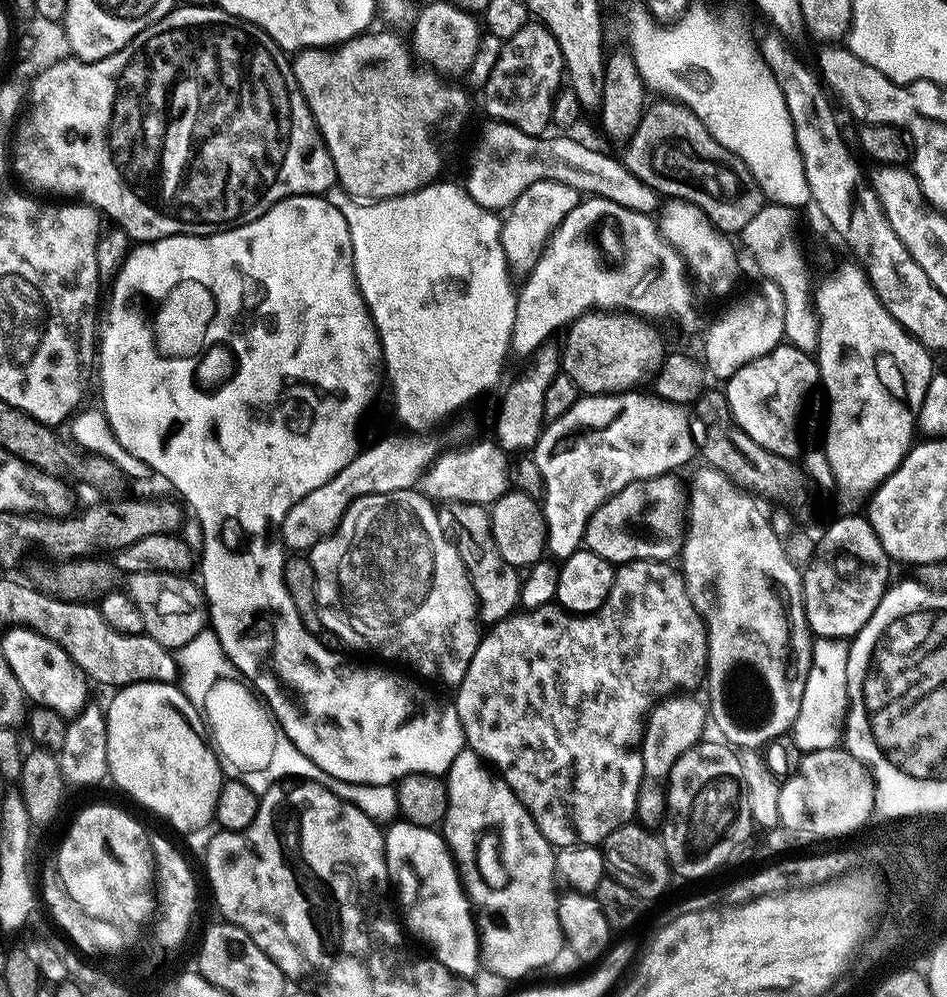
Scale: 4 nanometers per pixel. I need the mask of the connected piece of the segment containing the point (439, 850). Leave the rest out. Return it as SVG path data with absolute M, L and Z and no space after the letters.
M400 818L387 825L384 853L395 899L396 896L400 899L398 912L403 927L409 933L412 931L422 943L429 944L434 959L453 975L475 977L475 972L482 968L478 921L447 840L436 828L414 826Z

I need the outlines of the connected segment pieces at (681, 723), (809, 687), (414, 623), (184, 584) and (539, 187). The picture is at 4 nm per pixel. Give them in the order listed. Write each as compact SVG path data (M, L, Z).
M671 694L663 697L653 705L651 711L645 719L644 734L640 741L640 753L643 762L643 778L639 784L638 802L636 803L635 819L645 826L656 826L663 821L666 815L667 789L666 781L674 762L681 759L686 750L699 743L704 737L704 728L708 726L708 708L707 705L700 701L692 694Z
M813 639L812 657L809 662L806 690L802 690L802 706L793 722L790 735L800 747L801 753L835 748L842 738L842 721L848 707L848 683L846 682L847 639Z
M407 488L406 490L398 490L397 492L391 492L390 494L370 494L369 496L363 496L362 498L358 498L354 503L348 507L346 510L346 514L342 518L342 522L334 529L329 536L326 538L322 538L322 542L318 542L313 546L313 548L307 553L306 559L309 563L312 564L314 578L316 579L316 600L317 600L317 610L318 614L321 618L321 626L326 631L333 631L338 634L341 642L344 646L348 648L357 648L360 652L373 652L376 656L381 656L384 660L397 660L400 664L405 664L408 668L413 668L416 673L421 677L429 676L432 680L441 680L444 684L449 684L449 686L455 686L462 682L462 678L466 674L466 670L470 666L470 658L474 658L474 650L478 645L480 645L480 638L482 635L481 627L480 629L476 626L478 625L478 605L476 602L476 595L474 594L474 590L472 589L472 583L470 582L470 578L468 577L468 571L466 570L466 566L462 566L462 558L458 554L458 550L456 549L455 543L450 539L449 533L446 531L444 533L444 528L440 525L440 516L436 513L437 505L433 503L433 501L429 500L427 496L424 495L423 491L413 490Z
M174 572L134 573L127 577L126 590L144 615L144 632L169 650L186 646L209 623L208 606L201 585L195 579Z
M538 181L524 189L522 194L507 209L500 225L500 241L508 258L509 267L518 274L526 274L538 262L540 251L552 237L558 225L581 202L581 193L560 181Z

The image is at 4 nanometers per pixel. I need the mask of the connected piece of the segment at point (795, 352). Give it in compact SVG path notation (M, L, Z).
M782 342L774 350L742 365L726 381L728 411L736 425L758 446L770 450L775 456L801 455L800 411L812 387L817 387L820 365L809 353L798 350L793 344Z

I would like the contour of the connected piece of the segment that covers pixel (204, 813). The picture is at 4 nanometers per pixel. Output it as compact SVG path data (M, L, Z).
M143 680L140 684L128 684L111 693L112 701L106 704L106 762L108 776L128 796L133 796L144 808L161 816L172 828L180 832L196 832L213 823L220 787L226 779L220 759L201 731L200 712L188 701L183 687L171 684L155 684Z

